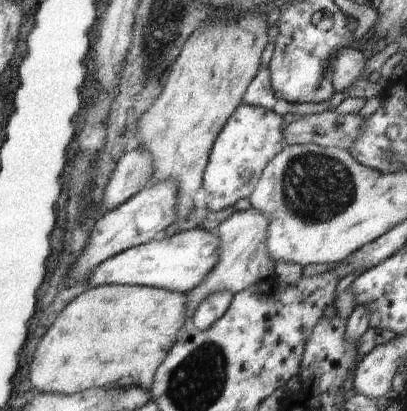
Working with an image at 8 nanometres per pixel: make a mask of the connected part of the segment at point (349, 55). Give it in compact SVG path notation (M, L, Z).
M350 47L335 50L331 58L331 84L333 89L340 95L347 90L361 74L363 66L367 62L367 54Z

